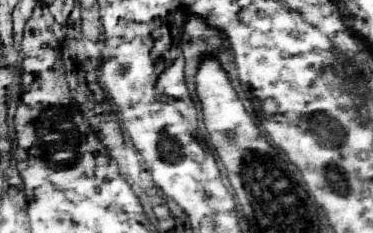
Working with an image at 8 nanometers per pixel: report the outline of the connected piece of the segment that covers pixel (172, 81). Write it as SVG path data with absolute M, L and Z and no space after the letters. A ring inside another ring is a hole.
M177 57L169 67L165 67L155 83L155 91L173 99L187 99L189 91L183 81L183 57Z

